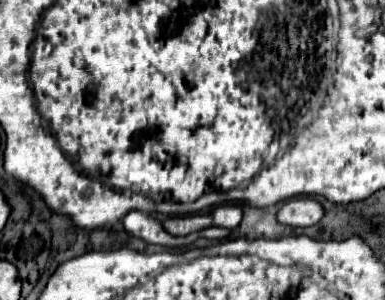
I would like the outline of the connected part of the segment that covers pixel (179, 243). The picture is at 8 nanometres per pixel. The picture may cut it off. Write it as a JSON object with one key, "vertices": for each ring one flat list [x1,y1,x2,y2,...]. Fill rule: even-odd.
{"vertices":[[129,212,125,218,123,218,123,226,125,230,135,236,135,238,141,238,149,244,161,244,161,246,169,246,169,248,185,248,189,244,193,244,197,240,197,234,191,234,191,236,185,236,185,238,177,238,177,236,171,236,163,230,161,222,155,220,153,216,149,214,143,214,143,212]]}

